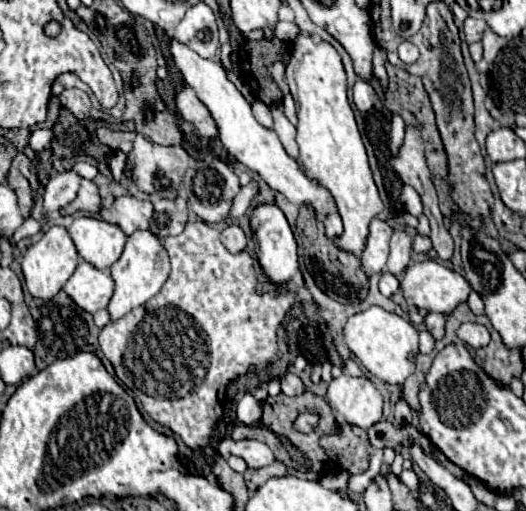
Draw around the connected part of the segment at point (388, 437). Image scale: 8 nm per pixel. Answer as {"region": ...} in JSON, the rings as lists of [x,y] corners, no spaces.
{"region":[[[380,420],[378,424],[368,428],[368,440],[370,440],[372,446],[378,446],[378,448],[384,448],[384,446],[398,448],[400,444],[408,444],[410,438],[416,444],[420,444],[426,454],[430,454],[430,440],[410,424],[406,424],[402,428],[396,428],[394,424],[390,424],[386,420]]]}

